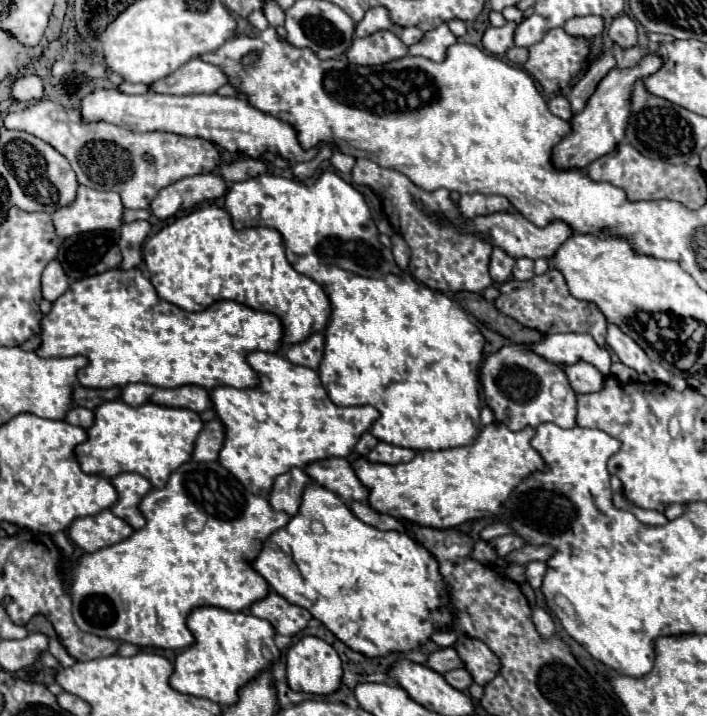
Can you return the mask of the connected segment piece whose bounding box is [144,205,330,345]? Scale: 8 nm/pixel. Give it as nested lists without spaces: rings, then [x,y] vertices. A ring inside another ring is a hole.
[[[204,205],[174,223],[166,225],[154,237],[144,243],[144,263],[150,273],[150,281],[156,293],[184,311],[204,311],[218,299],[234,299],[256,311],[276,315],[284,327],[284,345],[296,345],[306,341],[314,333],[322,333],[330,319],[330,301],[324,289],[310,277],[298,273],[284,255],[282,235],[270,227],[246,227],[236,231],[230,215],[218,205]]]

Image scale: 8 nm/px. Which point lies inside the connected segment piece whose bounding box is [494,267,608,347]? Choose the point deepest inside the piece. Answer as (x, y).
(544, 303)

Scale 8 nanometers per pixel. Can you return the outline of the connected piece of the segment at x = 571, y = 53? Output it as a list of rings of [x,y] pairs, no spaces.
[[[554,27],[552,31],[548,31],[544,35],[544,39],[540,43],[532,45],[528,51],[530,51],[530,57],[524,65],[524,69],[540,83],[540,87],[546,95],[558,95],[570,85],[570,81],[582,71],[582,65],[588,61],[590,41],[584,37],[568,35],[562,27]]]

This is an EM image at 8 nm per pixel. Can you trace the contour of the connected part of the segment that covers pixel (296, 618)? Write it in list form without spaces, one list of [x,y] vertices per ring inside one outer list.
[[[270,591],[264,599],[252,603],[250,613],[260,619],[270,621],[274,625],[276,633],[282,633],[282,635],[300,633],[312,617],[304,607],[288,603],[284,597],[280,597],[274,591]]]

